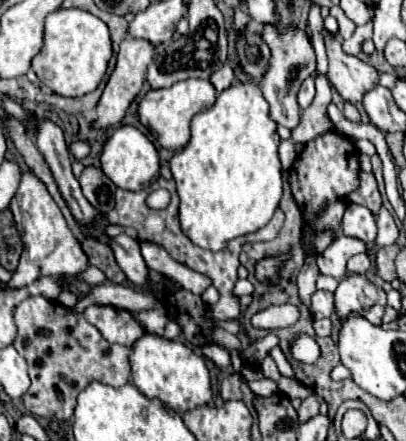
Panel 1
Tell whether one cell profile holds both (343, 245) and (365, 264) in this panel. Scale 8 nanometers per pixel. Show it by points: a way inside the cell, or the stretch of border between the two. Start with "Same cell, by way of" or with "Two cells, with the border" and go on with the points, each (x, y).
Two cells, with the border (346, 273), (348, 260), (352, 258), (352, 256), (355, 256), (356, 254), (366, 252)

